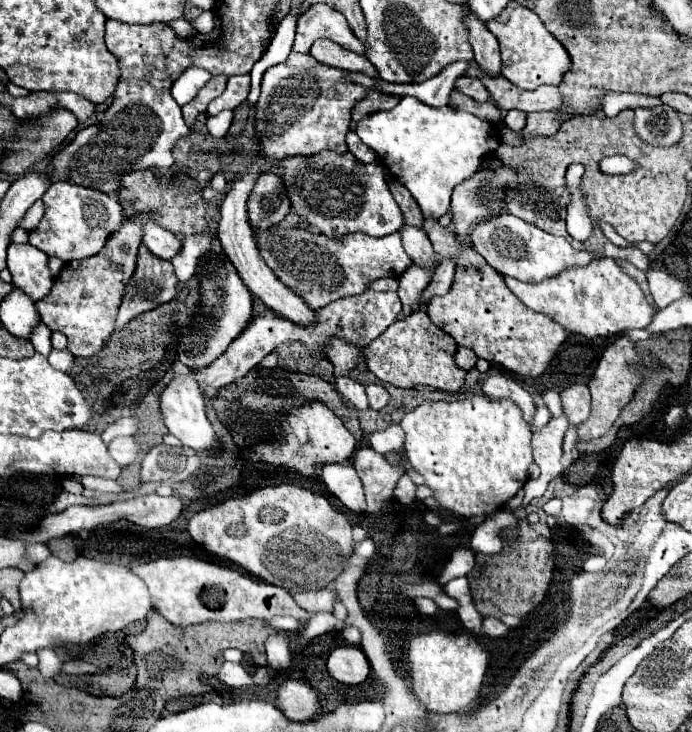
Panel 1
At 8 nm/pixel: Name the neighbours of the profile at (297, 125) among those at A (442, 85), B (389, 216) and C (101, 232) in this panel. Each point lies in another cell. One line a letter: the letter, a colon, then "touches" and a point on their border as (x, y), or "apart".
A: touches (355, 82)
B: touches (311, 156)
C: apart

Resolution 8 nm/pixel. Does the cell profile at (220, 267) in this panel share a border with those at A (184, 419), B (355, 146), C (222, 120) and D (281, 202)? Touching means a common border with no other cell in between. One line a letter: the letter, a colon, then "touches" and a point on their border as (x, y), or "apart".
A: touches (183, 364)
B: apart
C: apart
D: apart

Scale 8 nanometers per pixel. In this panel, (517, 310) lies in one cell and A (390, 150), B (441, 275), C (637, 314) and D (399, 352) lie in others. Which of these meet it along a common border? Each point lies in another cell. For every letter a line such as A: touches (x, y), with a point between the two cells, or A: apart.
A: touches (432, 216)
B: touches (452, 281)
C: touches (532, 307)
D: touches (440, 328)

